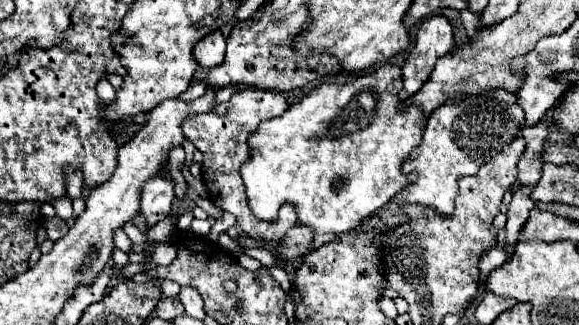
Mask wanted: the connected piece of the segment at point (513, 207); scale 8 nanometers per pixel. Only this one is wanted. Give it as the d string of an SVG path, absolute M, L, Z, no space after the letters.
M520 186L508 204L508 222L506 222L506 252L508 256L514 252L514 246L518 242L518 232L522 230L522 224L526 222L526 216L534 208L534 202L530 200L534 186Z

